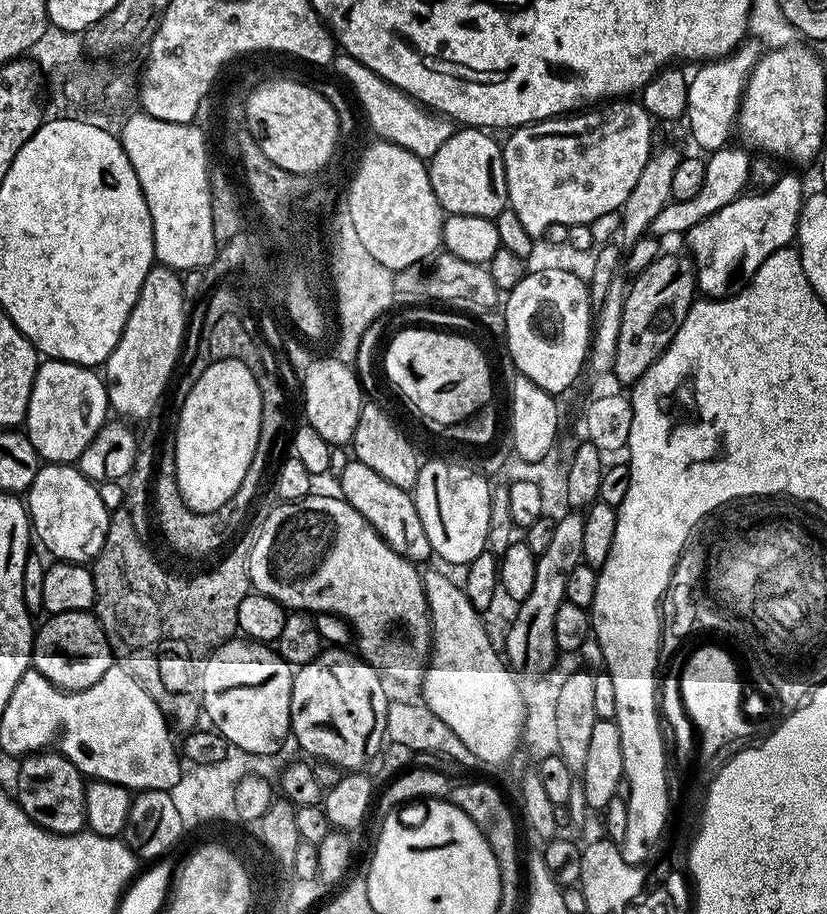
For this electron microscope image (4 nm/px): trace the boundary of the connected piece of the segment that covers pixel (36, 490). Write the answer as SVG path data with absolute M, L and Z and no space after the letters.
M41 463L34 482L26 493L31 531L60 562L87 565L96 559L106 542L109 508L100 497L100 489L80 473L75 463Z

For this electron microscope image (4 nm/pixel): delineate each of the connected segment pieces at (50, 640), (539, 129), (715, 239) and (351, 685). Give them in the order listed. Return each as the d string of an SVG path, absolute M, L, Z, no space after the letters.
M62 611L49 615L41 627L37 627L32 642L33 671L42 674L53 685L64 691L80 692L101 680L102 676L114 666L114 657L110 650L109 640L102 630L100 621L91 611Z
M608 102L603 106L593 107L596 108L593 112L584 110L579 114L565 114L550 120L540 120L536 124L523 124L507 133L508 141L503 141L502 151L508 207L514 210L514 214L518 214L526 234L540 238L547 233L550 226L591 225L606 214L619 213L626 198L630 198L630 190L634 190L642 169L654 151L652 117L648 115L643 104L624 103L628 102Z
M780 176L769 186L768 192L748 195L741 194L734 202L722 206L722 210L714 210L710 218L702 218L698 226L686 233L687 251L691 255L692 265L696 267L696 287L705 297L722 300L726 296L735 296L752 279L758 266L762 266L762 262L770 258L770 254L789 247L795 241L800 211L806 199L804 184L798 177Z
M325 647L316 657L295 669L290 694L291 739L305 752L305 757L316 762L333 764L341 770L360 770L364 763L375 761L381 751L380 736L385 735L386 710L390 695L384 689L385 681L376 669L370 667L359 655L343 652L340 648Z

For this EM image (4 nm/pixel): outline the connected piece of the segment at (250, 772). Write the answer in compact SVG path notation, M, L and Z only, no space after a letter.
M229 747L228 753L218 762L209 764L185 763L180 769L178 782L171 788L174 806L182 817L185 829L192 830L199 824L208 824L211 820L224 820L233 815L234 790L238 790L238 782L247 776L279 777L285 763L285 757L277 754L263 756L250 754L240 748Z

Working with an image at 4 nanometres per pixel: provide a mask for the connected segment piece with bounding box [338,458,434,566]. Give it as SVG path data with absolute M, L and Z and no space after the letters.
M355 458L349 459L350 462L340 472L339 495L366 522L370 522L376 527L376 532L385 540L399 556L405 556L413 564L423 565L423 560L433 559L434 553L430 546L430 538L426 538L426 529L422 526L422 518L418 518L416 501L413 493L406 488L394 486L394 482L386 482L382 474L375 470L370 470L366 462Z

